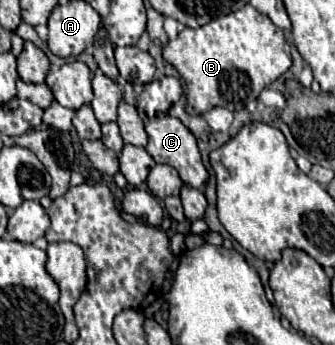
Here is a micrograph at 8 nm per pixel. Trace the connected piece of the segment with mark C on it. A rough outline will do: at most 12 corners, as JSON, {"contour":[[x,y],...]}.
{"contour":[[161,114],[145,126],[147,152],[177,168],[181,180],[203,188],[197,138],[179,120]]}

